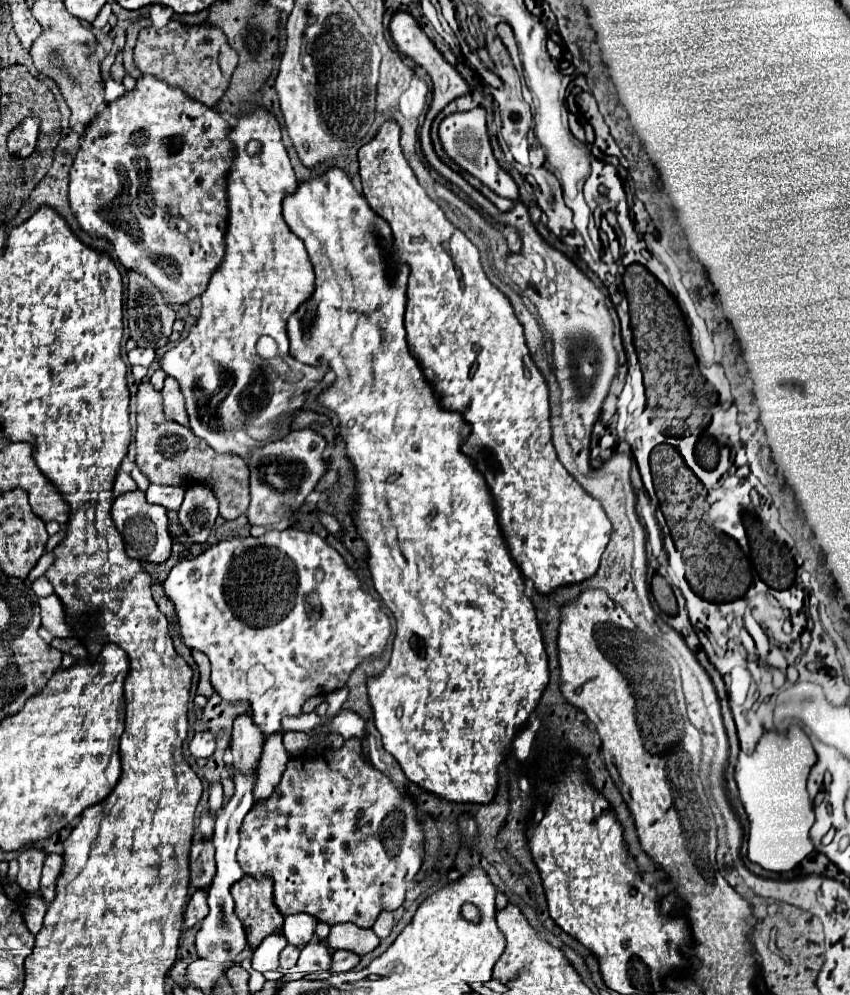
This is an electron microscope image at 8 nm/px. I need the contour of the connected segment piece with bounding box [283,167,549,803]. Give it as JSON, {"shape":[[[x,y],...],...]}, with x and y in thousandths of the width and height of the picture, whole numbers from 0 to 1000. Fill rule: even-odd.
{"shape":[[[389,168],[380,176],[354,182],[349,186],[349,192],[335,196],[333,220],[340,226],[340,230],[359,244],[359,250],[364,254],[364,262],[371,272],[368,296],[364,298],[361,305],[356,305],[338,321],[340,357],[354,365],[361,365],[361,367],[373,367],[373,365],[382,363],[387,367],[387,371],[394,375],[394,383],[382,393],[378,393],[373,397],[373,405],[380,407],[382,411],[392,413],[399,419],[396,439],[404,441],[404,445],[406,445],[406,455],[408,455],[411,465],[415,467],[415,477],[418,477],[418,506],[415,506],[415,516],[413,516],[415,528],[432,548],[432,570],[436,574],[441,594],[448,598],[451,606],[460,612],[462,620],[467,622],[462,656],[460,656],[455,670],[446,678],[432,680],[432,694],[434,694],[434,705],[436,705],[439,719],[441,719],[441,731],[451,741],[453,755],[458,755],[469,765],[469,769],[481,785],[495,789],[500,795],[507,795],[526,805],[575,807],[585,795],[585,771],[592,767],[592,763],[596,759],[594,753],[599,753],[601,743],[620,729],[620,723],[622,723],[625,715],[629,713],[629,709],[646,684],[644,656],[639,650],[639,640],[634,634],[627,606],[618,598],[618,588],[613,584],[611,570],[604,566],[599,554],[594,552],[594,542],[592,542],[592,536],[587,530],[582,506],[580,506],[580,499],[573,491],[573,485],[561,473],[556,473],[552,459],[542,455],[542,445],[549,441],[552,429],[542,421],[542,417],[519,409],[509,391],[505,389],[505,385],[500,385],[502,381],[498,379],[493,365],[481,355],[476,327],[474,327],[476,305],[479,305],[476,288],[479,288],[481,270],[472,268],[469,276],[455,278],[458,272],[453,268],[453,256],[448,254],[448,244],[444,244],[444,238],[441,238],[444,230],[448,230],[451,244],[455,250],[460,246],[458,226],[436,212],[429,198],[415,188],[411,176],[399,168]],[[368,309],[371,309],[371,317],[364,323],[359,323],[359,317]]]}

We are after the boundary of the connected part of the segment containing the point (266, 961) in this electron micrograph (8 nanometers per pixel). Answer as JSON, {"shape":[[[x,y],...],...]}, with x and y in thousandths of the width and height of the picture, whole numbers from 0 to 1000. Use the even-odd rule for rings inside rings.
{"shape":[[[316,940],[298,958],[298,974],[305,978],[326,976],[328,972],[328,958],[338,950],[338,944],[333,940]]]}

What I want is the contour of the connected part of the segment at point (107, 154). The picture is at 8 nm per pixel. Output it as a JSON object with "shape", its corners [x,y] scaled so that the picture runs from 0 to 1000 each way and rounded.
{"shape":[[[168,75],[156,91],[131,102],[105,126],[84,168],[81,204],[93,226],[109,238],[126,238],[145,268],[168,274],[201,307],[236,296],[265,254],[267,174],[274,160],[267,134],[269,124],[255,112]]]}

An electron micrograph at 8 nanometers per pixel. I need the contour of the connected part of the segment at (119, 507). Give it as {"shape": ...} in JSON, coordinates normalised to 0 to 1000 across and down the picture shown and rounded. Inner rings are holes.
{"shape":[[[159,491],[154,495],[140,497],[133,504],[131,520],[135,526],[135,532],[147,544],[147,556],[164,564],[178,564],[178,566],[192,566],[201,556],[201,538],[199,538],[199,524],[196,524],[196,512],[173,506],[171,495],[166,491]]]}

